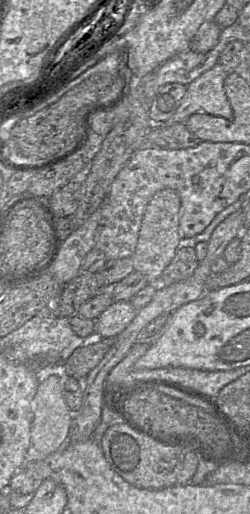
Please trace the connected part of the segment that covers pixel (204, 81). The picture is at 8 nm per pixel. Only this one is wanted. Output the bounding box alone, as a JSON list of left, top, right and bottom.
[170,63,232,123]

